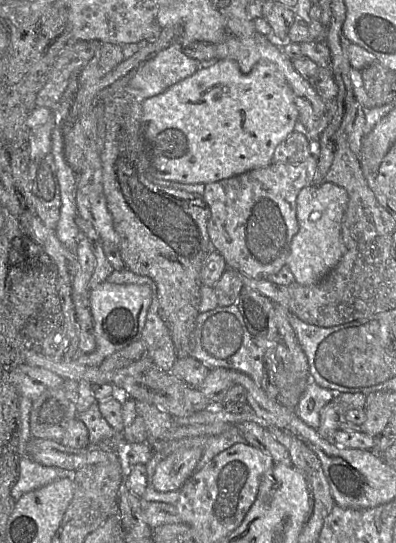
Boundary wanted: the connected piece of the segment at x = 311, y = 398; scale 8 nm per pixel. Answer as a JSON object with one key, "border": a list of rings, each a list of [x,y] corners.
{"border":[[[310,380],[307,384],[303,394],[301,395],[296,407],[297,415],[308,426],[318,429],[320,424],[320,412],[321,410],[336,397],[336,394],[340,392],[334,392],[327,388],[320,387],[316,382]]]}

